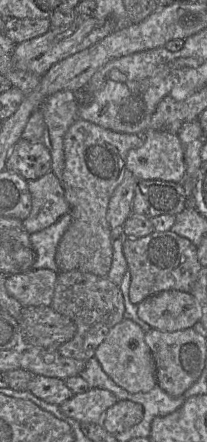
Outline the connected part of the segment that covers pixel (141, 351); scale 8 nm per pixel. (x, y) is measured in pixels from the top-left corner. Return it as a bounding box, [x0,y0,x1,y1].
[94,319,157,394]

